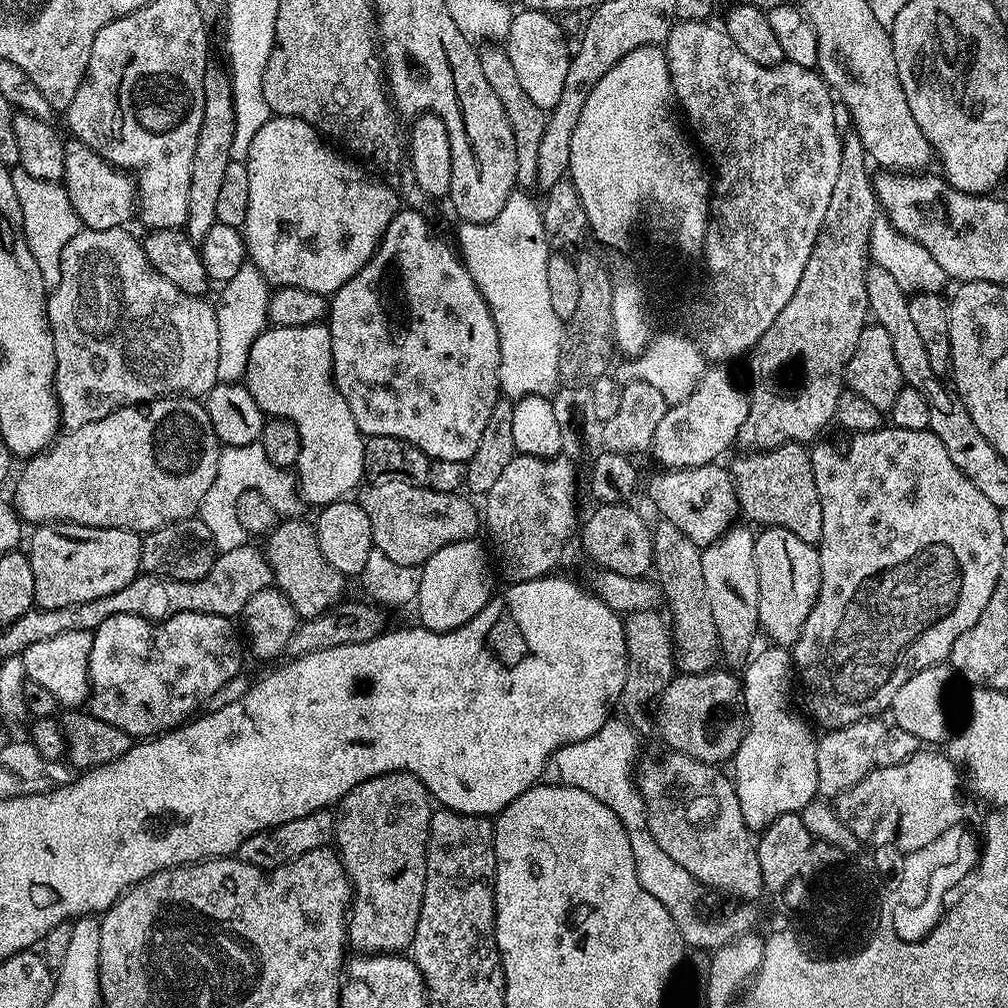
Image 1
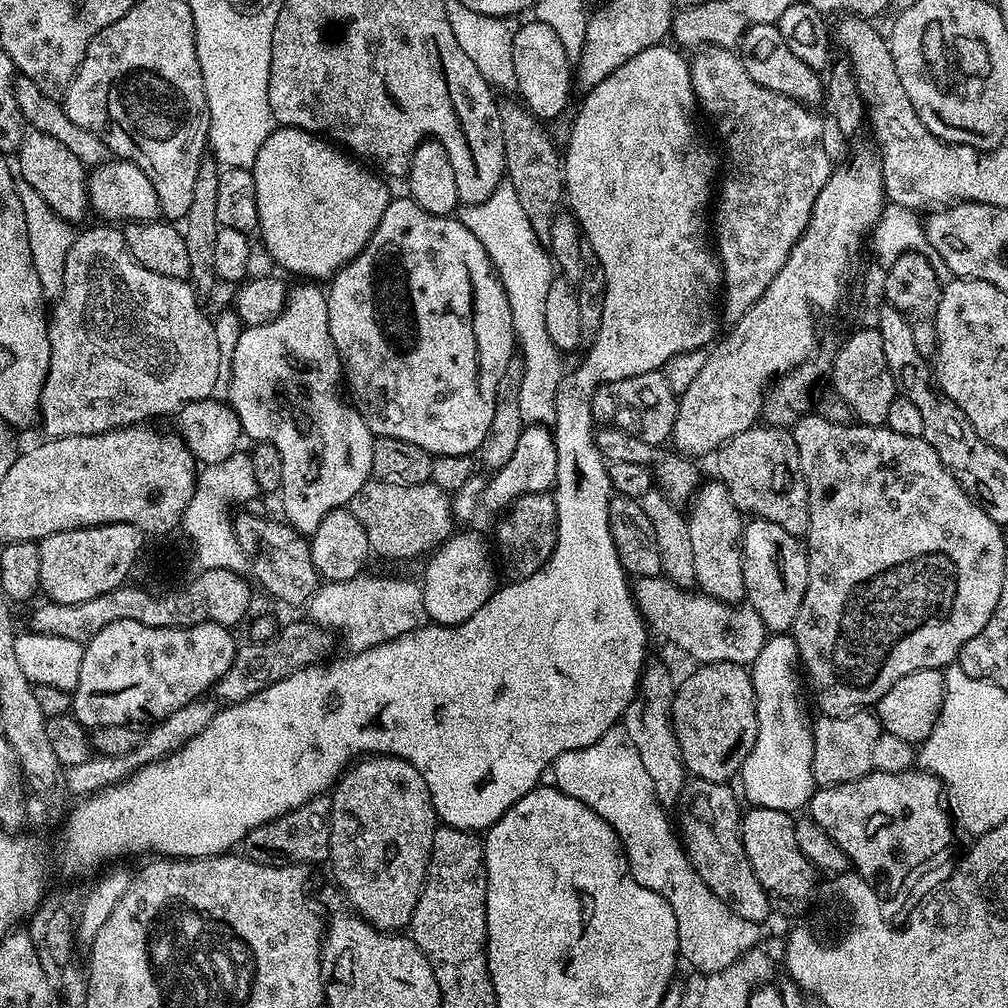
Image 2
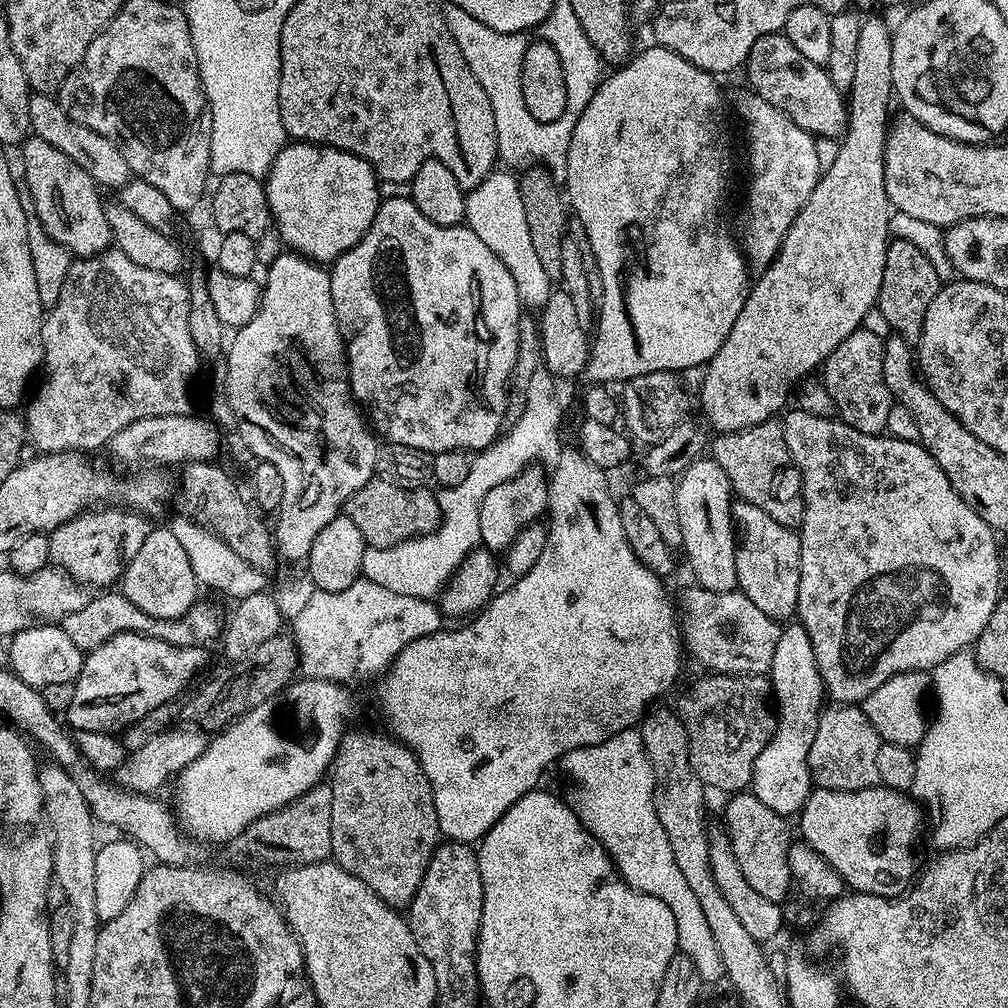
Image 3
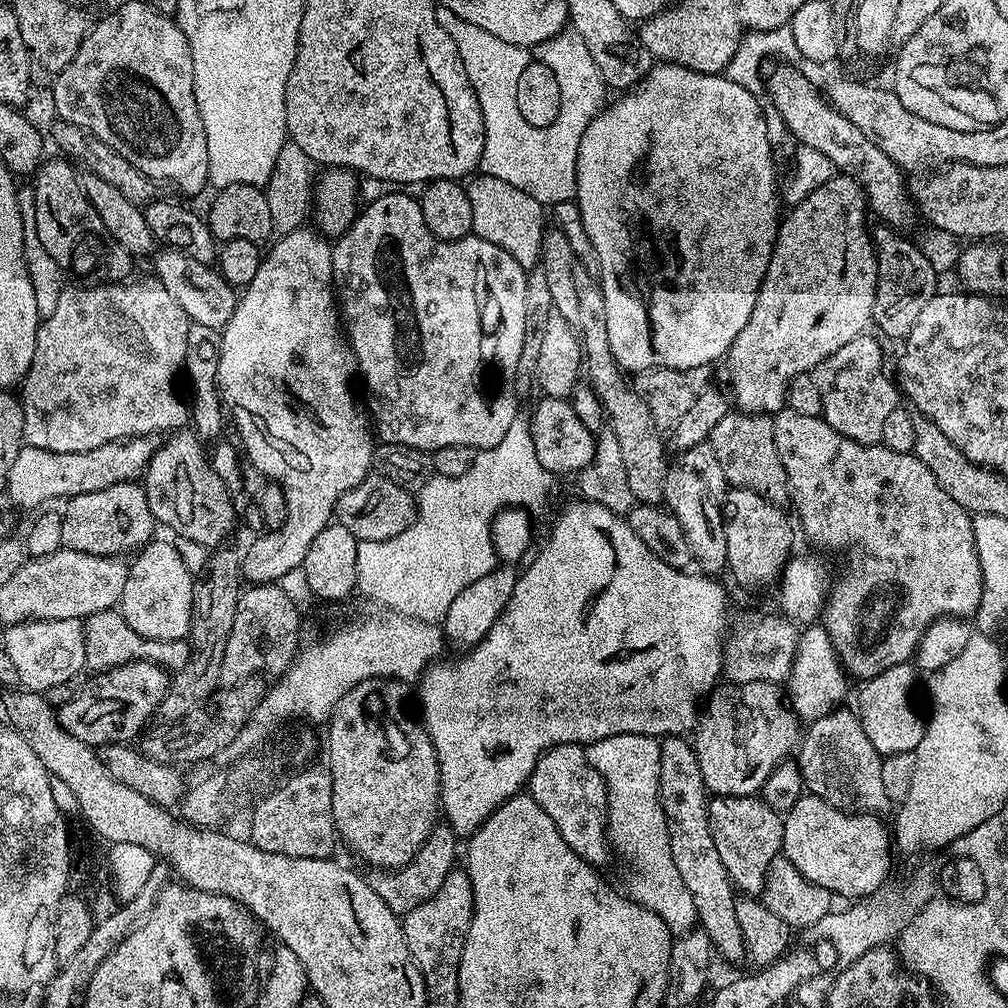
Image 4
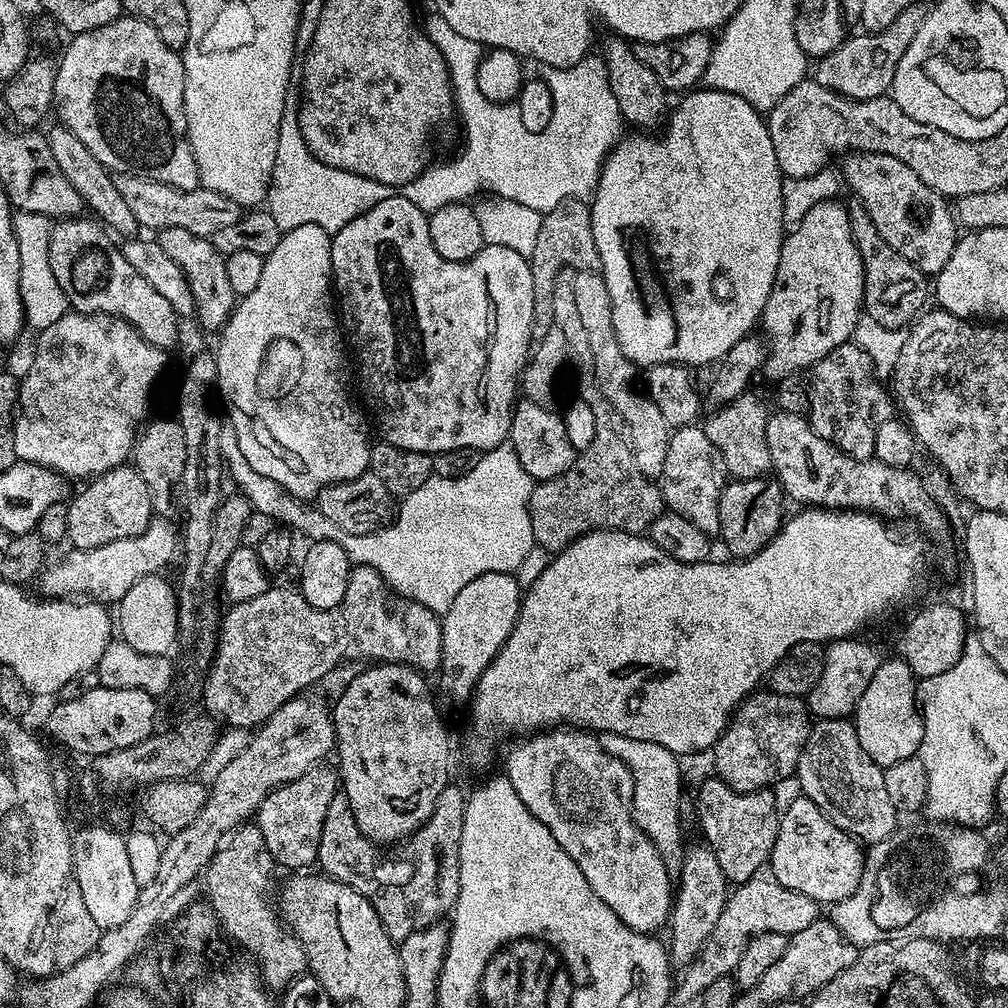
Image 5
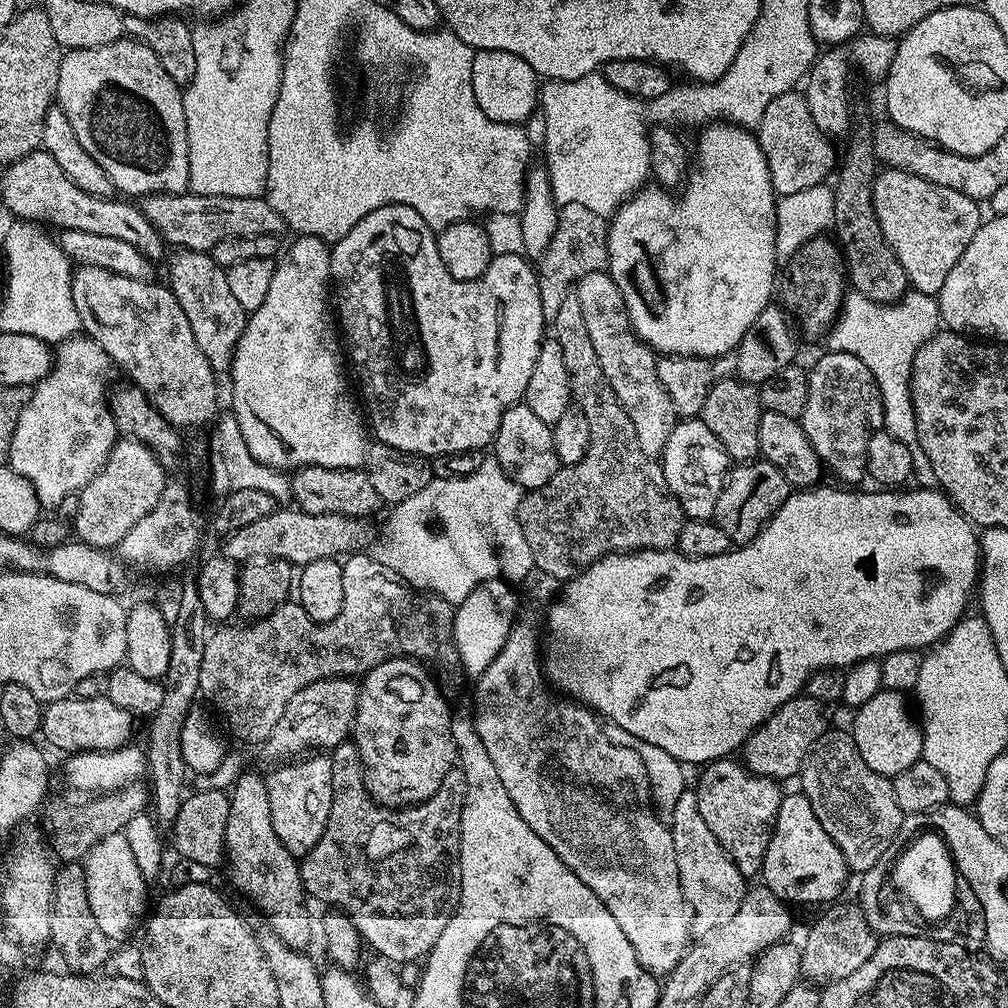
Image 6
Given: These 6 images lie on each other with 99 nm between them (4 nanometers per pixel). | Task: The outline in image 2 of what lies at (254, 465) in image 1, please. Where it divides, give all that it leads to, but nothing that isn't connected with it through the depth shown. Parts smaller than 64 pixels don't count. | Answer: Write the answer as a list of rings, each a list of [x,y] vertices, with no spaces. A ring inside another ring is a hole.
[[[237,450],[226,462],[217,464],[205,464],[199,469],[196,477],[196,489],[190,498],[190,506],[186,506],[182,524],[212,524],[212,548],[232,548],[232,537],[234,537],[234,511],[232,504],[244,506],[248,499],[258,495],[258,489],[255,480],[254,466],[252,465],[251,455]]]

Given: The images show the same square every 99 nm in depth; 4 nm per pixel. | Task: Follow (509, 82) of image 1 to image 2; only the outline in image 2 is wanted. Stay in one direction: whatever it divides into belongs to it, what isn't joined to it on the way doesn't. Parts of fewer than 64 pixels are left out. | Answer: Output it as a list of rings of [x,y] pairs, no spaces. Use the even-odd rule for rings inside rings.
[[[513,100],[499,101],[506,180],[518,193],[518,203],[522,210],[526,210],[526,218],[530,218],[530,226],[534,226],[534,234],[546,246],[550,242],[550,226],[554,226],[554,218],[561,211],[566,196],[562,156],[559,151],[552,149],[552,144],[544,133],[545,125],[523,103]]]

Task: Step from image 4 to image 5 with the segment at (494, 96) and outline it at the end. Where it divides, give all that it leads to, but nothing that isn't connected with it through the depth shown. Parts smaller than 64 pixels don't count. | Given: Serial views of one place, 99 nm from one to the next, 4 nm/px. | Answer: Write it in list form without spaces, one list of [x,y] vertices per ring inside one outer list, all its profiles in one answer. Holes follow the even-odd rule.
[[[432,14],[428,21],[423,21],[422,27],[430,42],[438,46],[442,58],[448,63],[448,75],[452,78],[454,112],[457,117],[460,115],[460,124],[464,127],[464,149],[460,156],[453,160],[444,160],[441,164],[429,163],[406,186],[408,199],[413,200],[426,214],[430,214],[447,204],[468,202],[481,194],[491,194],[496,188],[504,188],[504,174],[488,172],[488,156],[480,156],[480,148],[488,148],[488,124],[504,124],[504,104],[494,104],[478,88],[480,61],[486,55],[483,44],[458,34],[458,30],[451,28],[450,22],[446,22],[446,18],[439,14]]]

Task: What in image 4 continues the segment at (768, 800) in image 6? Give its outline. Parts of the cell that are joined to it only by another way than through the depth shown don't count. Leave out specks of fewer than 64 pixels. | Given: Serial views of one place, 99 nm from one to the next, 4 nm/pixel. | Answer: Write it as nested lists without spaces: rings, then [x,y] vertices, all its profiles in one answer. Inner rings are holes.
[[[755,795],[712,796],[708,801],[708,817],[714,847],[722,858],[722,866],[726,866],[728,879],[741,893],[763,893],[766,870],[770,870],[770,862],[781,855],[784,846],[784,816]]]

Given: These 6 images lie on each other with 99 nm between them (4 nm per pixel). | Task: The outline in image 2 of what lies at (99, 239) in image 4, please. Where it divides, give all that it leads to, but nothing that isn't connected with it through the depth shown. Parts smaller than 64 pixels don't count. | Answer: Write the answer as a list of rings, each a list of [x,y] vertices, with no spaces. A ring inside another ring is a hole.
[[[29,127],[22,138],[22,146],[14,154],[14,160],[20,163],[18,168],[19,179],[30,182],[42,198],[46,198],[46,206],[54,210],[67,220],[69,224],[76,226],[84,215],[89,215],[90,205],[88,202],[88,178],[86,165],[74,158],[68,147],[62,146],[58,138],[50,138],[50,134],[42,134],[42,130]]]

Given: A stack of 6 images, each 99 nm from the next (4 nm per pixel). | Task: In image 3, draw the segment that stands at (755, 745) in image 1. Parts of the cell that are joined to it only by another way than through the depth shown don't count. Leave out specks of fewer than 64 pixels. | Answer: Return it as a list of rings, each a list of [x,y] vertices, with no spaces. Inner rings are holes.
[[[799,622],[789,623],[780,629],[778,647],[774,650],[770,669],[770,692],[774,697],[776,731],[766,750],[758,754],[758,762],[754,762],[750,791],[763,804],[770,806],[770,810],[788,818],[791,812],[792,815],[799,813],[814,790],[808,755],[814,743],[814,730],[818,730],[820,713],[826,704],[824,679],[818,670],[814,646],[804,625]]]

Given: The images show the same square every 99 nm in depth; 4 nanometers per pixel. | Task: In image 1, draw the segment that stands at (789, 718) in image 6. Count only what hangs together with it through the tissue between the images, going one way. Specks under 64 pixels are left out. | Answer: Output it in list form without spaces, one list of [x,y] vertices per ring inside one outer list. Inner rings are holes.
[[[686,672],[677,674],[666,686],[654,708],[654,720],[660,727],[660,736],[673,752],[680,752],[683,756],[694,758],[703,764],[724,766],[736,755],[738,746],[744,737],[746,727],[746,709],[744,706],[744,685],[741,677],[732,672]]]

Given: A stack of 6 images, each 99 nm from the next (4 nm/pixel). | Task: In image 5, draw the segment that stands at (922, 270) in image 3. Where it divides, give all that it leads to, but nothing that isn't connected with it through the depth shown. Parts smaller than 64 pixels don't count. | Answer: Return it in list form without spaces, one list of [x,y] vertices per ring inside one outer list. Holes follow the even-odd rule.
[[[853,199],[851,203],[847,205],[848,217],[864,263],[863,311],[870,318],[874,318],[878,326],[903,329],[921,315],[925,307],[923,304],[930,300],[929,277],[922,270],[918,270],[914,262],[902,258],[902,254],[898,254],[898,250],[894,250],[894,246],[890,246],[890,242],[886,242],[882,234],[878,234],[878,226],[874,226],[870,214],[860,200]]]

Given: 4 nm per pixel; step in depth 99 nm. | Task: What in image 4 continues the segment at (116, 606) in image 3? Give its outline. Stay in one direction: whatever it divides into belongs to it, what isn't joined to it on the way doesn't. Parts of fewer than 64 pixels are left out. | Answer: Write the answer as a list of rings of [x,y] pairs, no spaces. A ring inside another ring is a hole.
[[[107,608],[87,617],[83,621],[84,645],[86,654],[84,662],[87,671],[92,674],[109,672],[111,668],[117,668],[123,664],[129,664],[135,660],[148,660],[151,664],[159,664],[165,670],[175,670],[186,666],[186,662],[192,653],[192,645],[187,639],[174,641],[151,640],[136,633],[127,625],[126,618],[116,608]]]

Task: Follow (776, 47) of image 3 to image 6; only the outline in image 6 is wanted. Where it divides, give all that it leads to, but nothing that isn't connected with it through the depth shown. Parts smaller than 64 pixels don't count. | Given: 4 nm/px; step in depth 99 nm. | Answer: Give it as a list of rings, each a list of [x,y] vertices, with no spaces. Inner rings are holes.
[[[885,167],[877,171],[872,182],[872,205],[890,250],[894,250],[902,270],[906,270],[909,285],[927,296],[940,293],[946,274],[954,270],[954,262],[962,258],[982,223],[981,205],[977,201],[902,168]]]

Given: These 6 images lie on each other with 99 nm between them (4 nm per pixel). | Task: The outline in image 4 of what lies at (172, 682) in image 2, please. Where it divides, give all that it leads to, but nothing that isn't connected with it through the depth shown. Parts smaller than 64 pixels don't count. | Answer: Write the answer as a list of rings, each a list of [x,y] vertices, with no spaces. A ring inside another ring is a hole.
[[[135,660],[93,675],[91,679],[70,703],[59,708],[58,715],[61,726],[74,734],[74,738],[93,746],[103,746],[123,744],[131,741],[131,736],[139,737],[145,731],[144,723],[153,719],[156,707],[168,689],[170,676],[159,664]]]

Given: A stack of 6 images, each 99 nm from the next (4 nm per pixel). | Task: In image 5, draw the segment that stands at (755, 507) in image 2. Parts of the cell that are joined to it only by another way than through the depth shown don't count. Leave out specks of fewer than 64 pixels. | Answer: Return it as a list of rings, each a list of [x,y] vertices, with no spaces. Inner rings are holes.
[[[752,395],[739,396],[730,401],[725,408],[715,409],[711,413],[712,417],[709,418],[708,424],[703,425],[704,433],[722,454],[725,473],[737,480],[768,476],[772,472],[770,446],[766,446],[766,422],[770,408]]]

